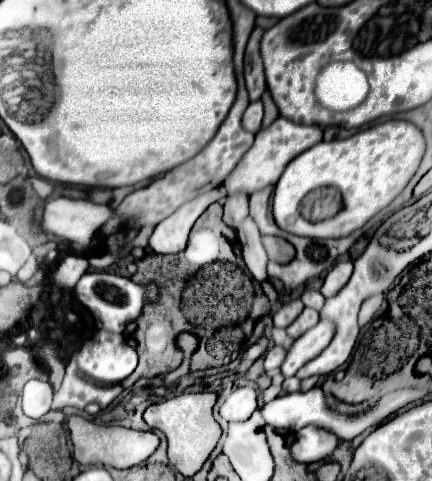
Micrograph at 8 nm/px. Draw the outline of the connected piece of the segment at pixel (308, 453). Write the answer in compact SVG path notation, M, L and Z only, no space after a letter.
M308 425L298 432L294 445L292 445L292 457L300 463L314 463L330 457L334 449L340 445L339 438L323 429L314 425Z

